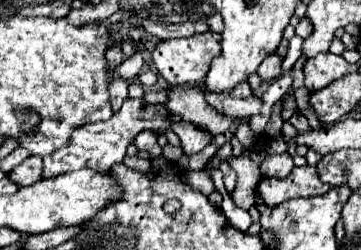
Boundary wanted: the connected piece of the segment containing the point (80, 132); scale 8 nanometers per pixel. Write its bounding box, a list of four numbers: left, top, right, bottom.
[43,98,179,178]

